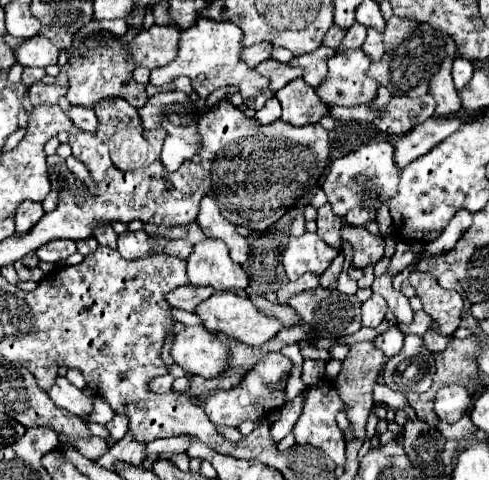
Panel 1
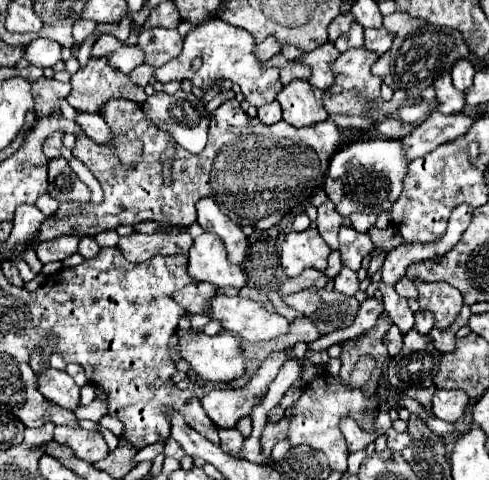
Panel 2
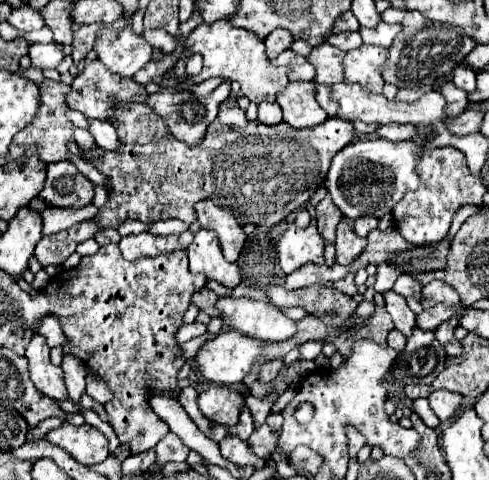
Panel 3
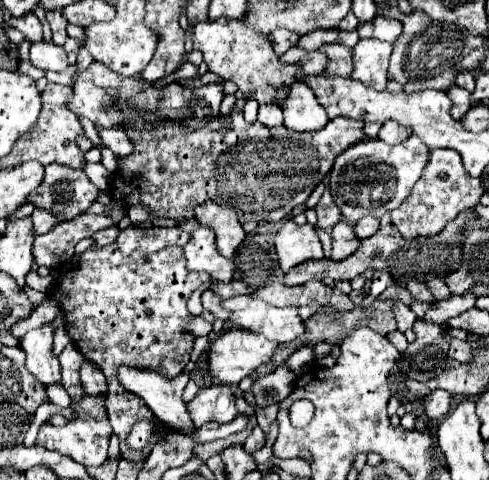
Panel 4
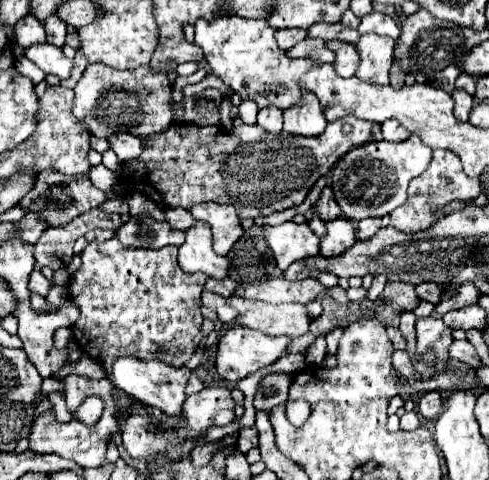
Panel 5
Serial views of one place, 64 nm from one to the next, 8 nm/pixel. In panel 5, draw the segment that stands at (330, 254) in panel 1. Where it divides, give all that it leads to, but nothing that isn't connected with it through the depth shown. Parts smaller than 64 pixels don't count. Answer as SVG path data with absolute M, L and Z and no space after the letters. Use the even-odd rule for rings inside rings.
M284 222L280 226L256 226L262 234L268 250L274 256L276 266L284 272L294 260L316 256L320 252L320 238L308 228L308 224Z

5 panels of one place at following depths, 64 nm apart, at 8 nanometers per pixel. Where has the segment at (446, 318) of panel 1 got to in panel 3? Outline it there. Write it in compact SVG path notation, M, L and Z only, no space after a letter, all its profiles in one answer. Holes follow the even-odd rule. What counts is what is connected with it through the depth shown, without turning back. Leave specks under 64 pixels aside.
M432 280L430 284L426 284L422 288L422 292L424 292L424 300L422 300L424 308L432 308L438 302L442 302L442 304L456 304L460 300L458 294L452 292L452 288L446 282L442 282L442 280Z

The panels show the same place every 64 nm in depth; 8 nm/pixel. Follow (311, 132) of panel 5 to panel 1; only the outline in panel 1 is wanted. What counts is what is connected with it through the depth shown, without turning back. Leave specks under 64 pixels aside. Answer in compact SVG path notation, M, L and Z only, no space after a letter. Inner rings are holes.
M296 78L280 88L276 98L282 104L282 120L292 126L316 124L330 112L328 106L316 96L316 90L308 88L302 78Z

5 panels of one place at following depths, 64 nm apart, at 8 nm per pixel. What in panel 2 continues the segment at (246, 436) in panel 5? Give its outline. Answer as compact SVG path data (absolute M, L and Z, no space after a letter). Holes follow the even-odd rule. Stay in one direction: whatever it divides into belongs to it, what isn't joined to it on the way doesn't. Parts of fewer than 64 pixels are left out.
M284 416L278 424L266 424L266 428L264 428L264 432L262 432L262 438L260 438L264 456L270 456L272 446L274 446L278 440L284 440L286 430L288 430L288 418L286 418L286 416Z

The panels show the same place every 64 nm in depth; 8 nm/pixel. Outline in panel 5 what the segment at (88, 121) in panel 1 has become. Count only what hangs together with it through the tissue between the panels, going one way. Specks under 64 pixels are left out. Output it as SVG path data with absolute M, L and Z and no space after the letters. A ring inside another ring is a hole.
M118 134L118 136L112 136L108 142L110 142L110 148L116 152L120 162L134 160L144 152L144 140L136 138L136 136Z

